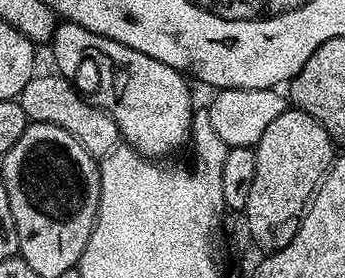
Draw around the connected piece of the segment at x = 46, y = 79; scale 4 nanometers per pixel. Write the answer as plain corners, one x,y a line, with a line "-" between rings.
36,74
31,77
29,82
25,82
25,90
21,90
21,94
17,97
21,110
25,110
28,121
37,124
52,124
61,130
65,130
69,134
73,134
73,138
77,138
77,142
90,156
102,158
108,156
113,149
120,147
121,137
111,116
103,111
102,108
91,104
87,100
83,100
83,96
70,84
67,80
62,80
59,76
42,76

